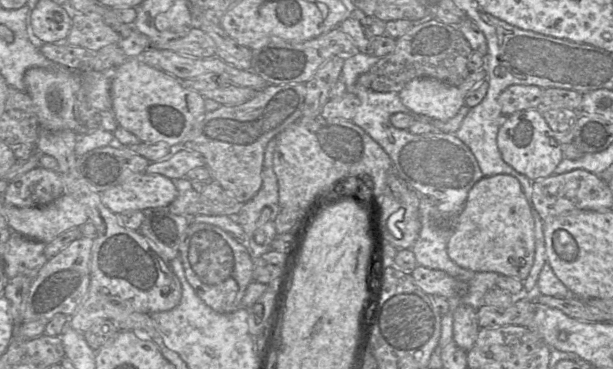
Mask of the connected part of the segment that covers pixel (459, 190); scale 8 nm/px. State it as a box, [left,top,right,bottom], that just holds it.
[341,51,500,310]

